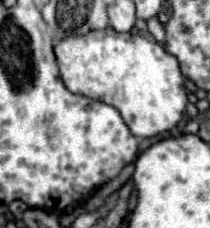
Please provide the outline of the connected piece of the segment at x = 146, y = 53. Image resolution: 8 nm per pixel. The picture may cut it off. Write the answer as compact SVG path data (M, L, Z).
M108 26L104 30L90 30L84 36L68 36L54 42L54 54L66 88L74 94L114 106L130 132L138 138L150 138L172 130L184 118L188 102L184 76L176 58L158 42L140 34L122 34Z

